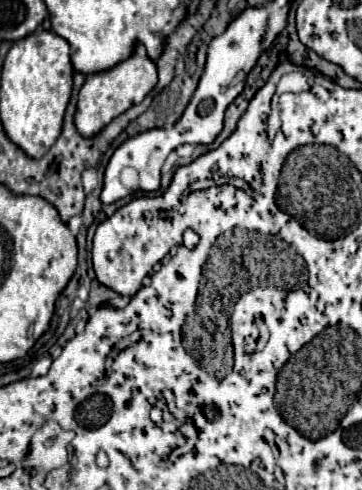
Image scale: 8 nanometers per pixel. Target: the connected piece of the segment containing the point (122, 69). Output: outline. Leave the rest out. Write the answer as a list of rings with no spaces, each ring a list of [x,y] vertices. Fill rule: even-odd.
[[[137,45],[135,53],[117,67],[103,73],[87,75],[85,85],[81,87],[77,99],[77,111],[75,111],[77,131],[87,139],[97,137],[115,117],[125,113],[135,103],[141,103],[143,97],[155,87],[155,83],[157,83],[157,69],[155,63],[147,57],[143,45]]]

